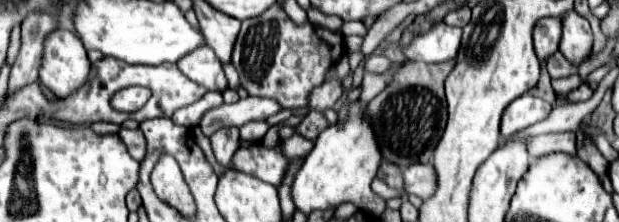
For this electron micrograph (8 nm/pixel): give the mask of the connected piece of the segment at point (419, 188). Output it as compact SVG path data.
M415 163L403 171L407 193L429 199L437 189L437 173L431 163Z

